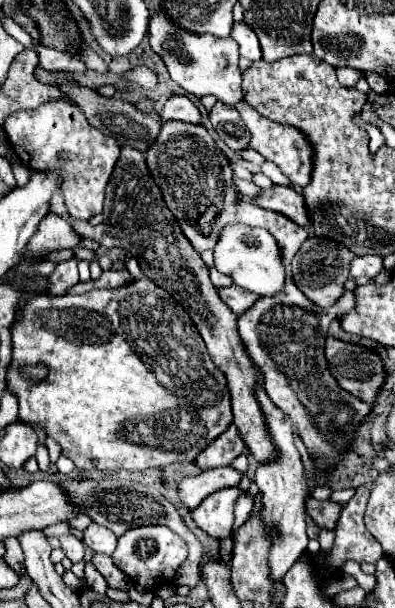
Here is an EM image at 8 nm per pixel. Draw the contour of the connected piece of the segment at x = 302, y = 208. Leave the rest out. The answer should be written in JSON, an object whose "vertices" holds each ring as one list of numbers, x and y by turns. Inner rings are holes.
{"vertices":[[275,185,273,189,265,189,255,203,259,207,263,207,263,209,271,209,271,211,283,213,289,219,293,219,295,223,299,223,301,227,311,229,311,217,309,217,307,203,305,203,303,195,297,193,293,187]]}

